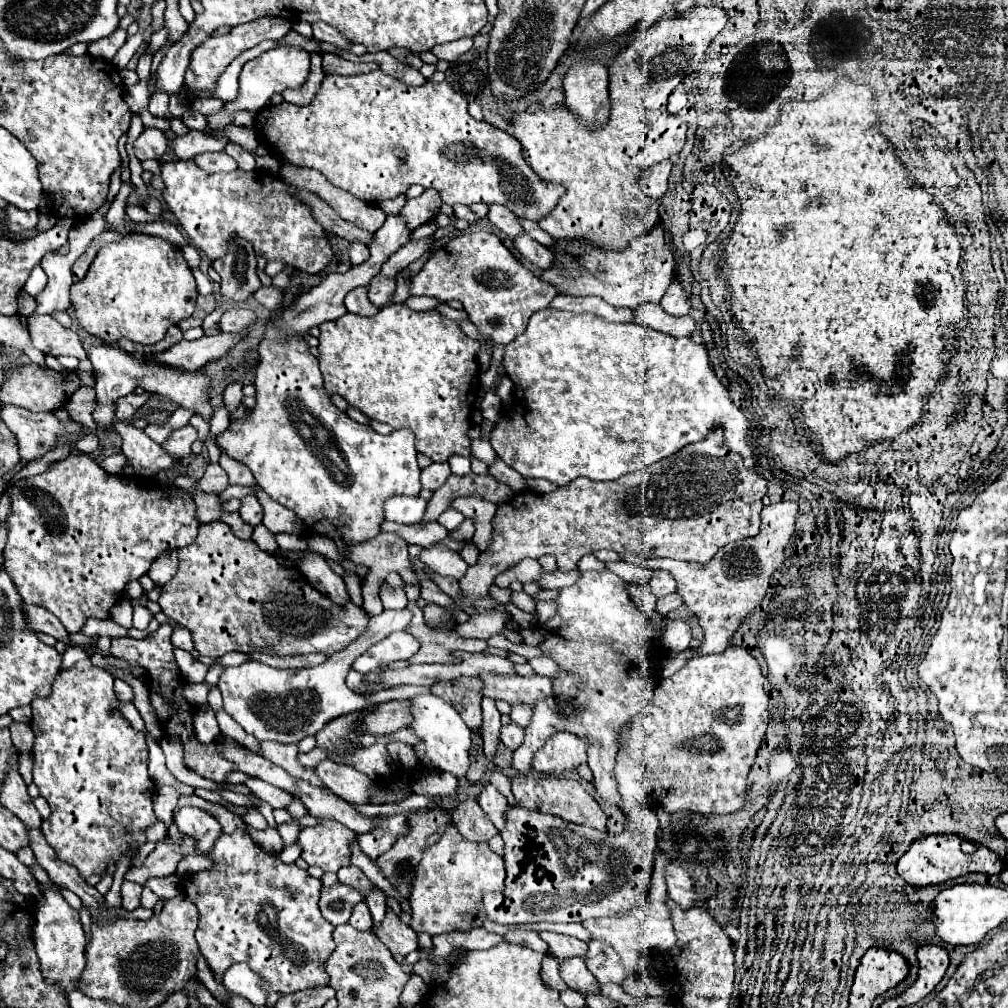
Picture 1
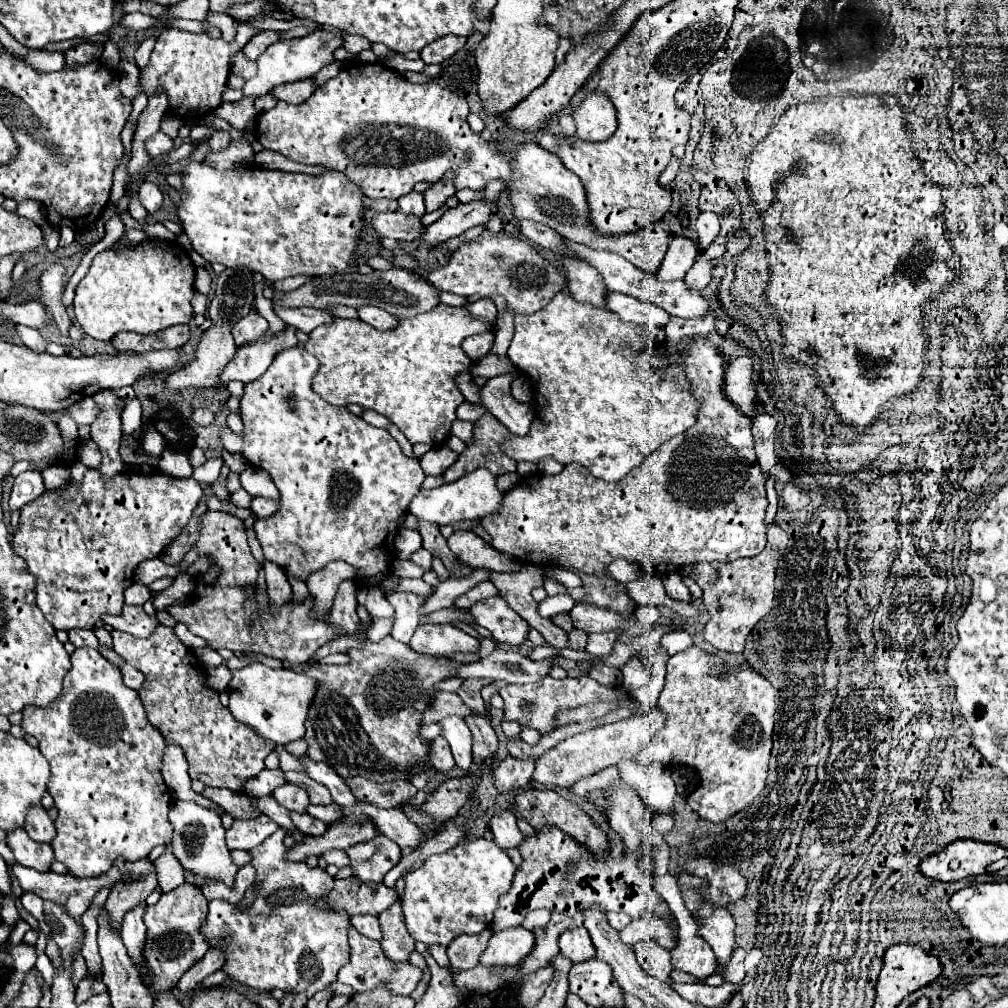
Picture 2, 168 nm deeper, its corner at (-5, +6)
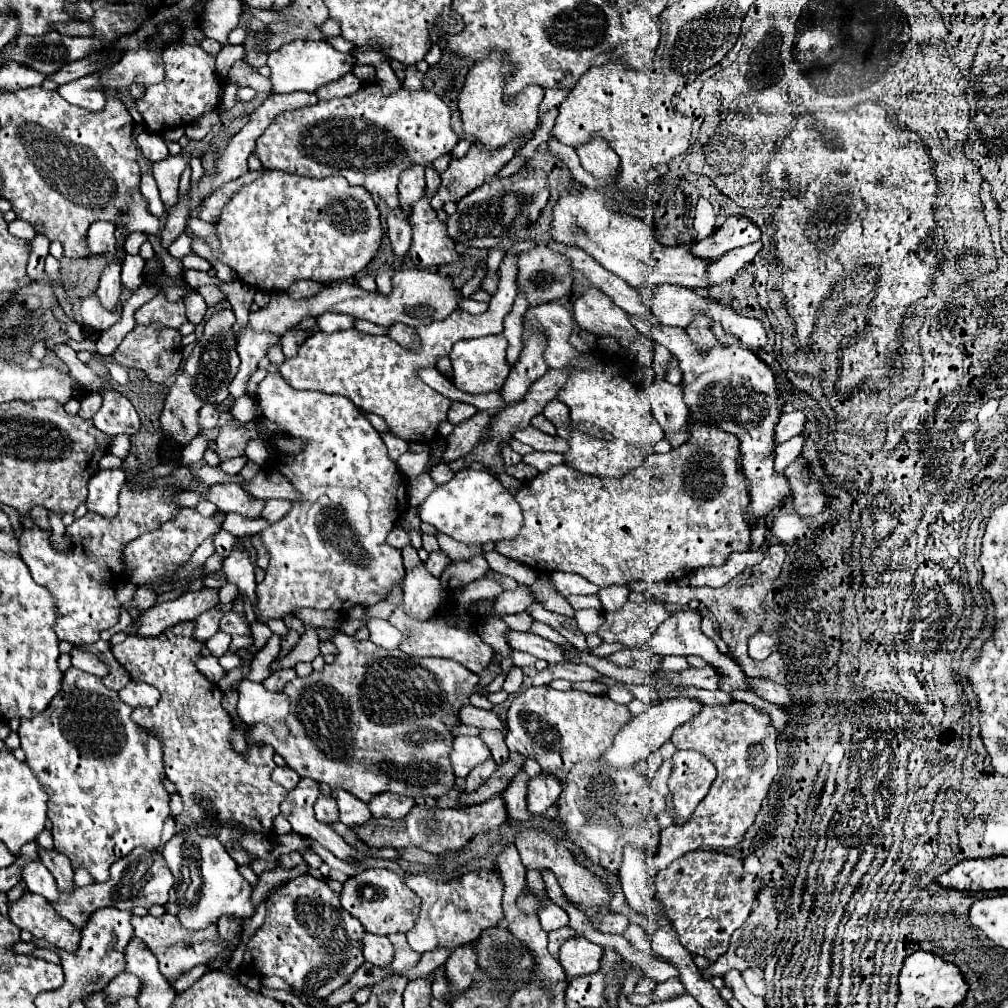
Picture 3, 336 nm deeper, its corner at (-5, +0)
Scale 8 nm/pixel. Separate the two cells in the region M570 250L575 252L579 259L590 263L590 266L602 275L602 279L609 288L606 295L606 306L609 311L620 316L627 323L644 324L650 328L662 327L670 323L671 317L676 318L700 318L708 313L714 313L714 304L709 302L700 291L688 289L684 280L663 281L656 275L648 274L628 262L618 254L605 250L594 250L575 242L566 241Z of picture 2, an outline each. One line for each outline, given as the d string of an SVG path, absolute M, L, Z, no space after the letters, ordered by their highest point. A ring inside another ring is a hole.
M566 241L566 244L569 245L572 252L577 254L579 259L590 263L590 266L593 266L602 275L609 291L627 294L627 296L634 296L634 298L643 300L643 302L655 304L655 306L663 308L663 311L666 311L670 317L694 319L708 313L714 313L715 306L713 302L709 302L704 298L700 291L688 289L684 280L658 280L656 275L648 274L636 268L628 260L618 257L618 254L606 252L605 250L590 249L575 242Z
M608 291L606 306L609 311L618 314L624 322L639 326L644 324L650 328L662 327L665 329L671 320L670 315L667 315L663 308L619 292Z

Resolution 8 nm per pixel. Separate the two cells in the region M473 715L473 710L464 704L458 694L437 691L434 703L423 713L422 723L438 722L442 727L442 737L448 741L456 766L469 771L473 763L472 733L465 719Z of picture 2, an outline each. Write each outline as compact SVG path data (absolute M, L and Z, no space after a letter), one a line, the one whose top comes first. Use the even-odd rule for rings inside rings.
M437 691L434 703L423 713L422 723L438 722L448 716L467 718L473 715L473 710L464 704L458 694L449 691Z
M448 716L439 723L442 727L442 737L448 741L456 766L460 770L469 771L473 763L472 733L465 722L465 718Z

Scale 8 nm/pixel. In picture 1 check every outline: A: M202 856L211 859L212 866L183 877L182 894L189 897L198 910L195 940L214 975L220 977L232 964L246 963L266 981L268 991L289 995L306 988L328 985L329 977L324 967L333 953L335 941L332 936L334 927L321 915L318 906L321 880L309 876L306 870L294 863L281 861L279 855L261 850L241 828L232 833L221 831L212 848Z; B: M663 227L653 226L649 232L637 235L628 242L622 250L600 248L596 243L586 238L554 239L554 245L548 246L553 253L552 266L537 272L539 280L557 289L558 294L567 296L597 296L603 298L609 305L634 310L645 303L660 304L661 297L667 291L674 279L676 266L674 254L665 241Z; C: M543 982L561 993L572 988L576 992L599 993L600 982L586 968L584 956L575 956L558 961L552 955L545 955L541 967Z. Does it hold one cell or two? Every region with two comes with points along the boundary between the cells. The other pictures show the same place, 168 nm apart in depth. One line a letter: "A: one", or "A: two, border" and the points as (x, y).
A: one
B: one
C: two, border (559, 961), (560, 977), (568, 987)

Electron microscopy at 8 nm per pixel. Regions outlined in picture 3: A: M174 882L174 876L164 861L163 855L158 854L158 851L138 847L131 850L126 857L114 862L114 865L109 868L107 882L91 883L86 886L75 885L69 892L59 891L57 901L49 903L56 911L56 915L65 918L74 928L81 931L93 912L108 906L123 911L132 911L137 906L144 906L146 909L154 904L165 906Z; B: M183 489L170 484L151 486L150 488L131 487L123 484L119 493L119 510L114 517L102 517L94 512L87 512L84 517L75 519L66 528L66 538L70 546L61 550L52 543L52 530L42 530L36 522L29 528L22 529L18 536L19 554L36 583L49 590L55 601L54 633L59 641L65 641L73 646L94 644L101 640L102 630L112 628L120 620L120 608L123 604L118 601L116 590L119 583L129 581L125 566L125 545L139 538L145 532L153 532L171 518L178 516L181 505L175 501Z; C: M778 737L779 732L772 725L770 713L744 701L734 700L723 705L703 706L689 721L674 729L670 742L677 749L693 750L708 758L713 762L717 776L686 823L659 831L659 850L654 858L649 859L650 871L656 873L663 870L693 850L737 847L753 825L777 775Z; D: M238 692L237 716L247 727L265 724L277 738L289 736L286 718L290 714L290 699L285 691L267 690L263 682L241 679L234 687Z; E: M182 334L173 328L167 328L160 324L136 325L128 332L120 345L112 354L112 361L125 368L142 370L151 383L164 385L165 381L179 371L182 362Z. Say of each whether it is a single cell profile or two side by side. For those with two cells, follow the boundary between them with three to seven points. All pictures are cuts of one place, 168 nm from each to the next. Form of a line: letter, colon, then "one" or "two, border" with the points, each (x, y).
A: one
B: one
C: one
D: one
E: one

